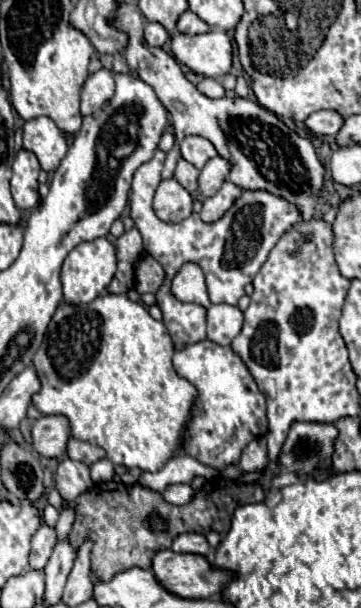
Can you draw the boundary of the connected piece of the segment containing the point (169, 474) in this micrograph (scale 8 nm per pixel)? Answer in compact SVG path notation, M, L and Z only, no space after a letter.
M177 454L167 460L167 464L157 472L143 472L139 478L139 484L145 484L147 488L153 488L155 492L161 492L169 484L191 484L195 476L203 478L215 478L219 472L213 468L197 462L195 458L187 454Z

